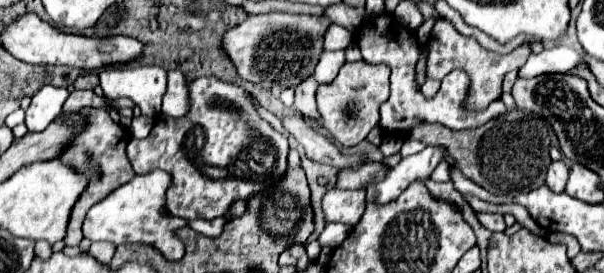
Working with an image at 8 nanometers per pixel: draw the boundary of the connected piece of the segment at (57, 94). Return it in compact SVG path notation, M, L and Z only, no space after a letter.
M42 86L30 102L30 108L26 110L26 126L28 132L42 132L46 126L60 114L64 100L68 98L66 88L54 88L54 86Z

